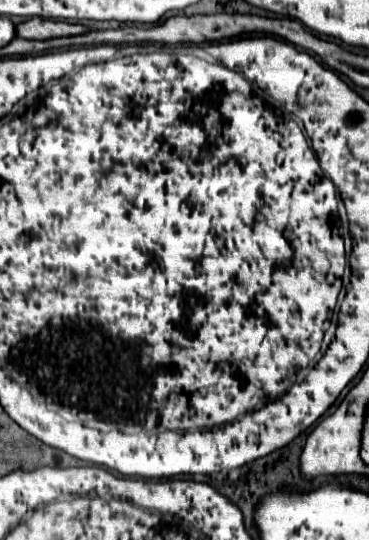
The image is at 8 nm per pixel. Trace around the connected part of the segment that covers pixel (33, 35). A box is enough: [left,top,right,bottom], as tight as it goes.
[16,19,86,39]

